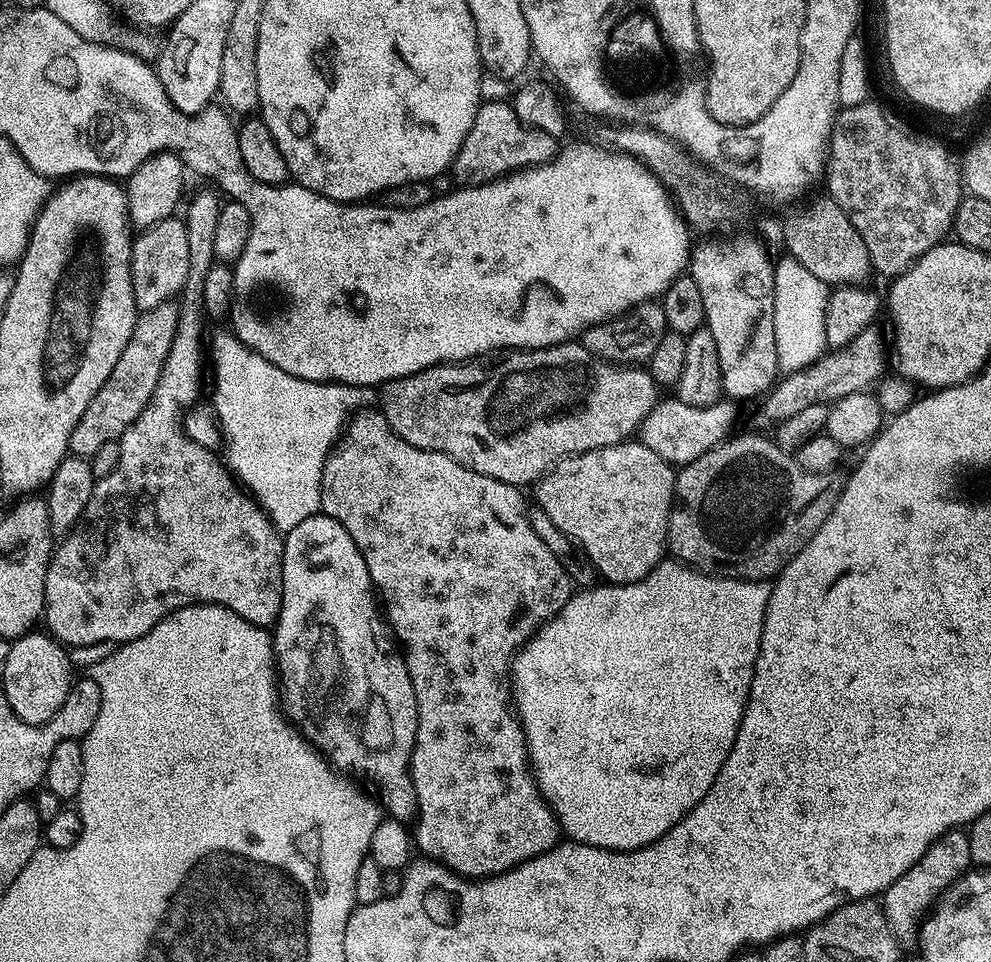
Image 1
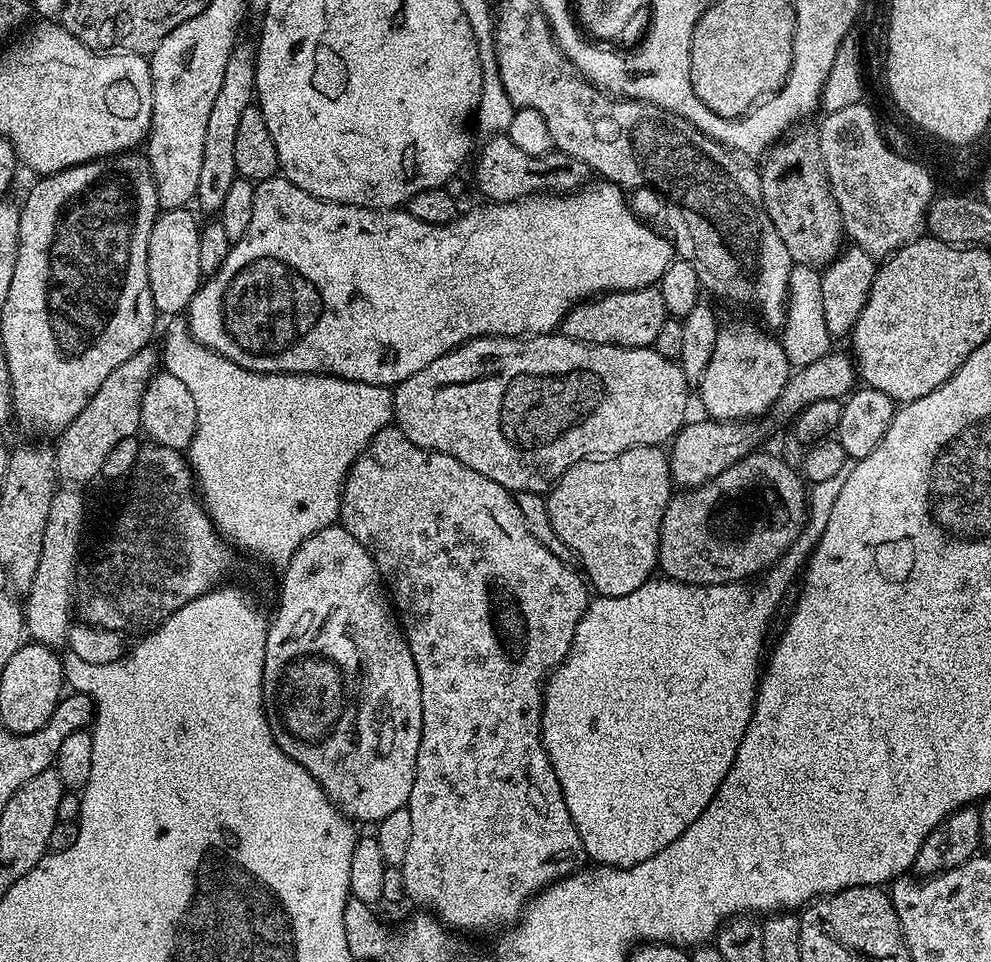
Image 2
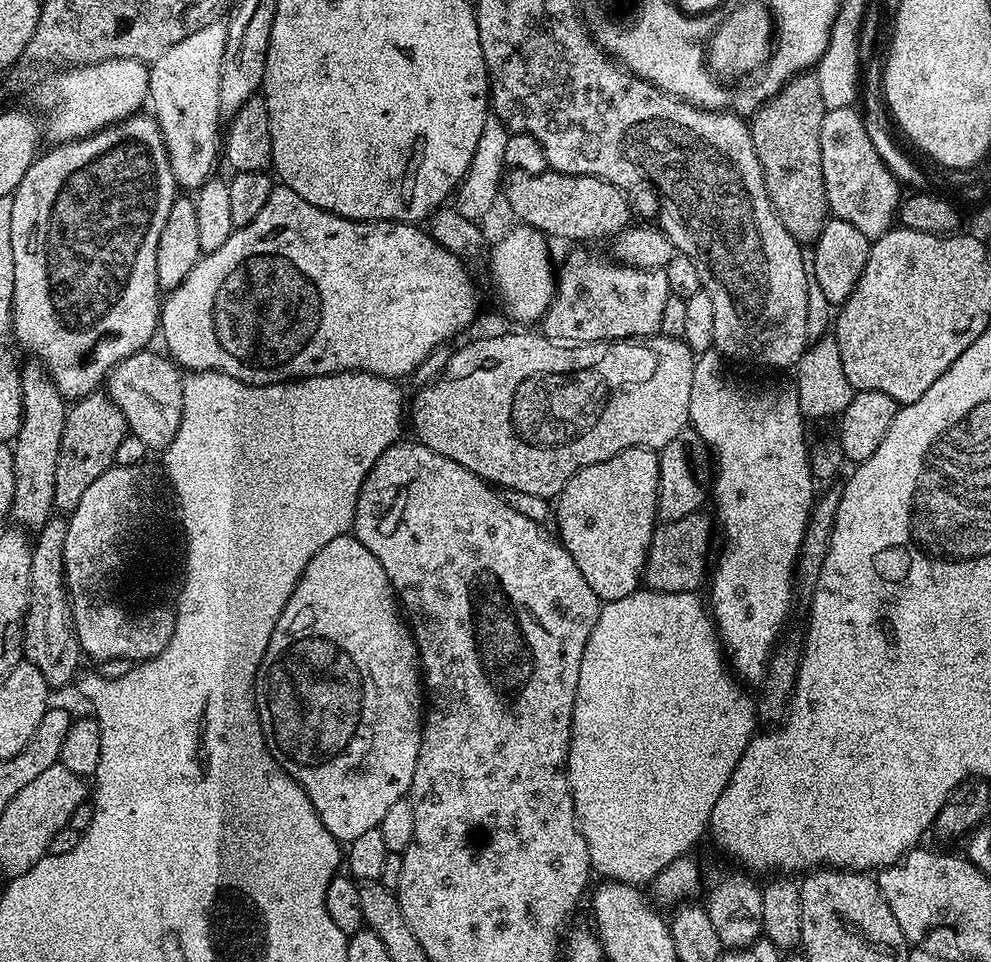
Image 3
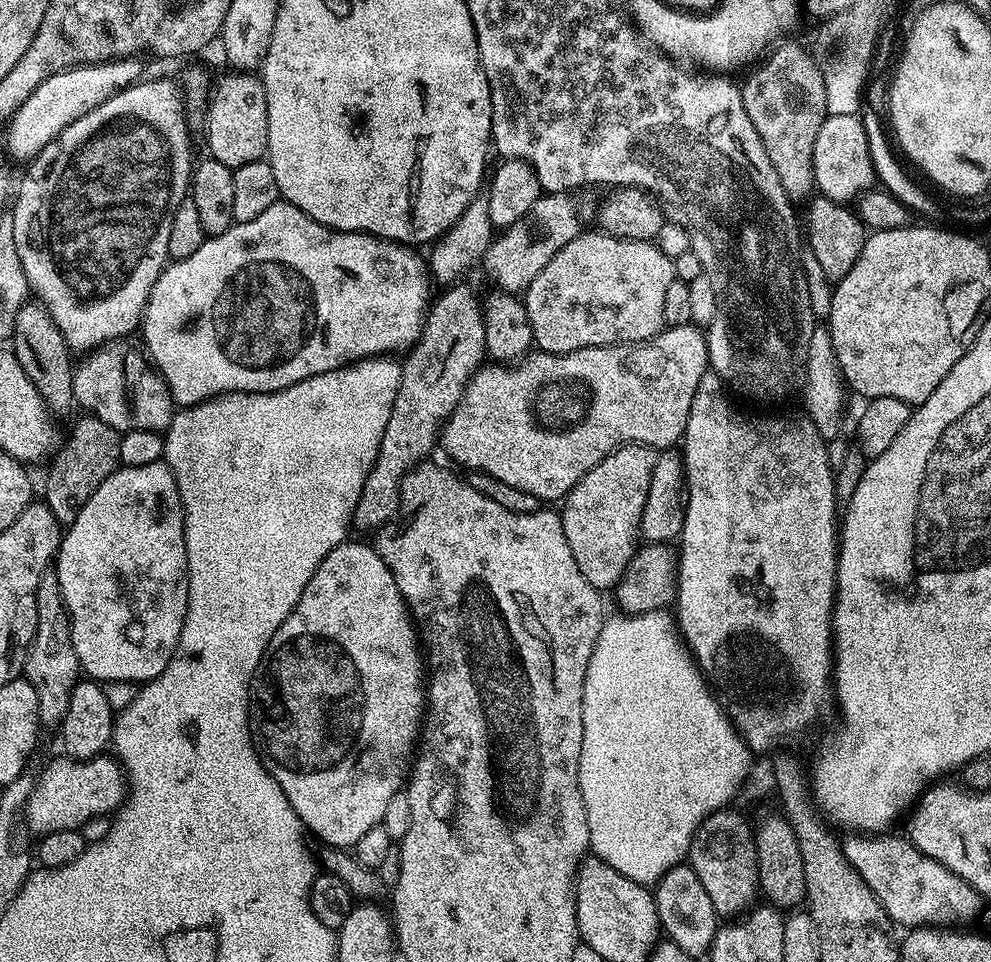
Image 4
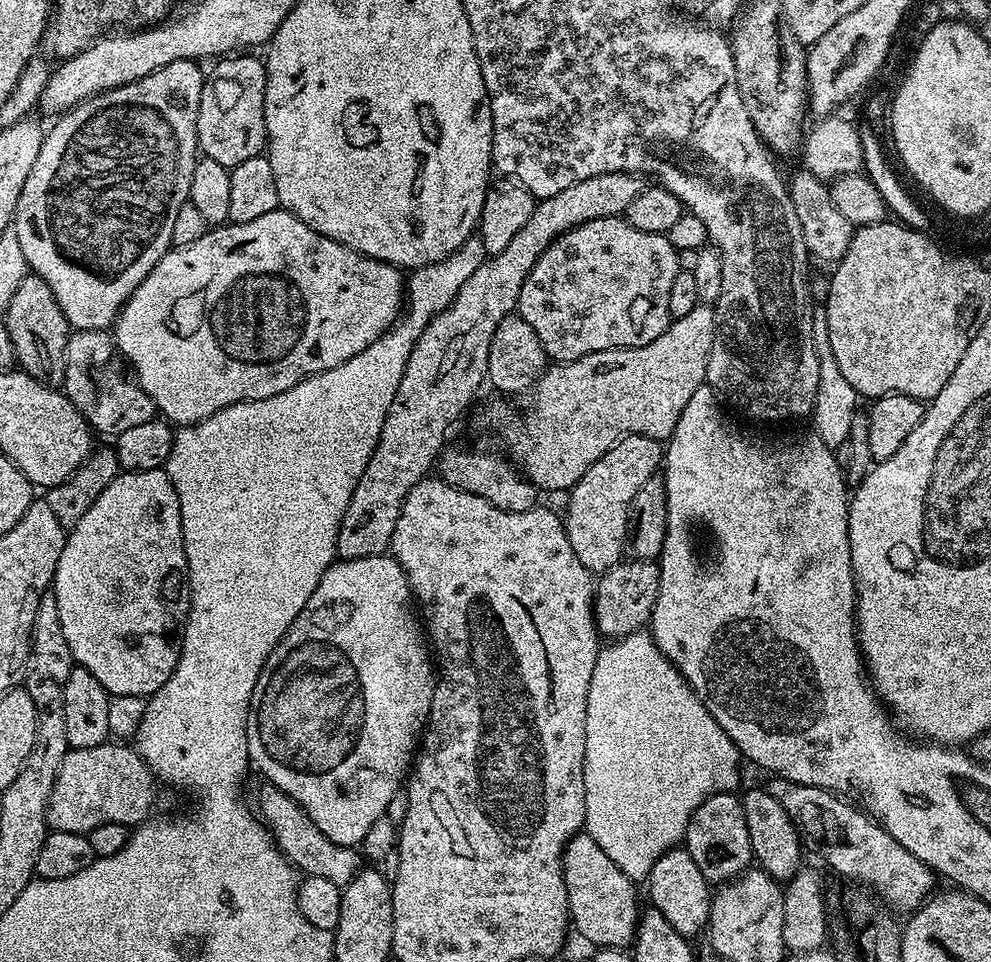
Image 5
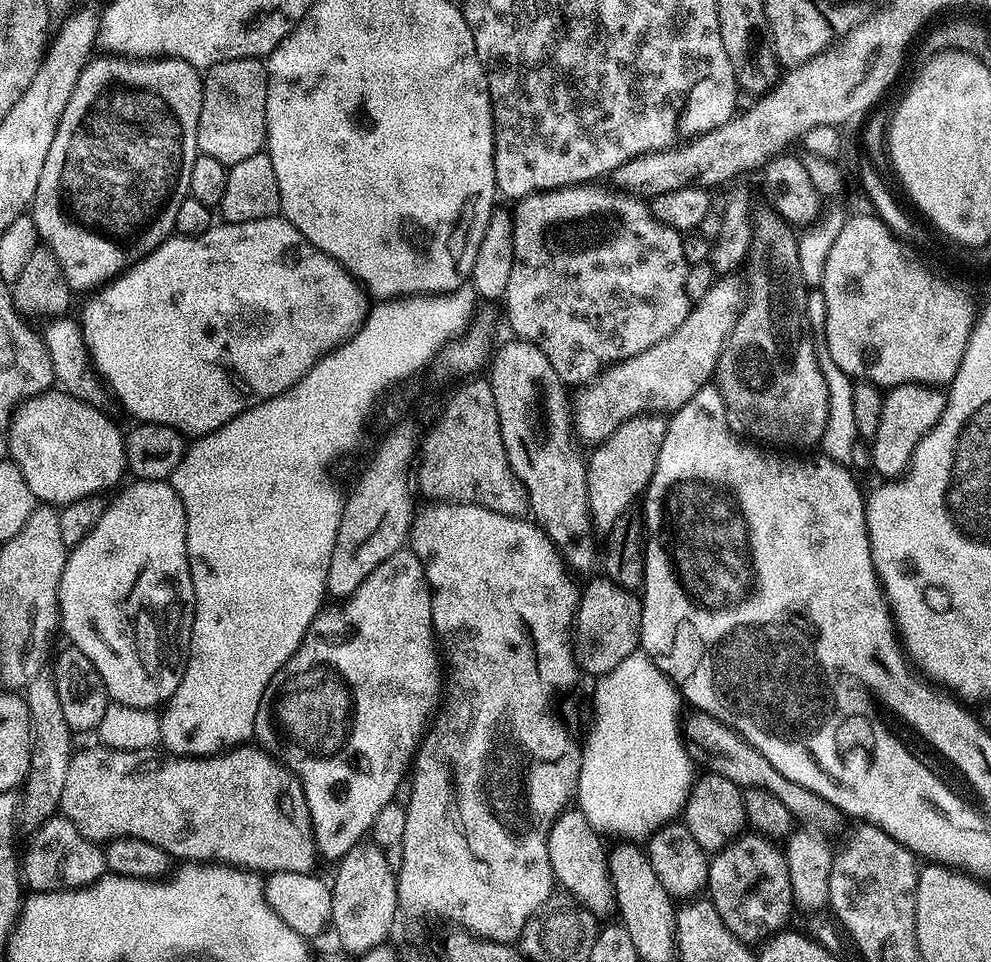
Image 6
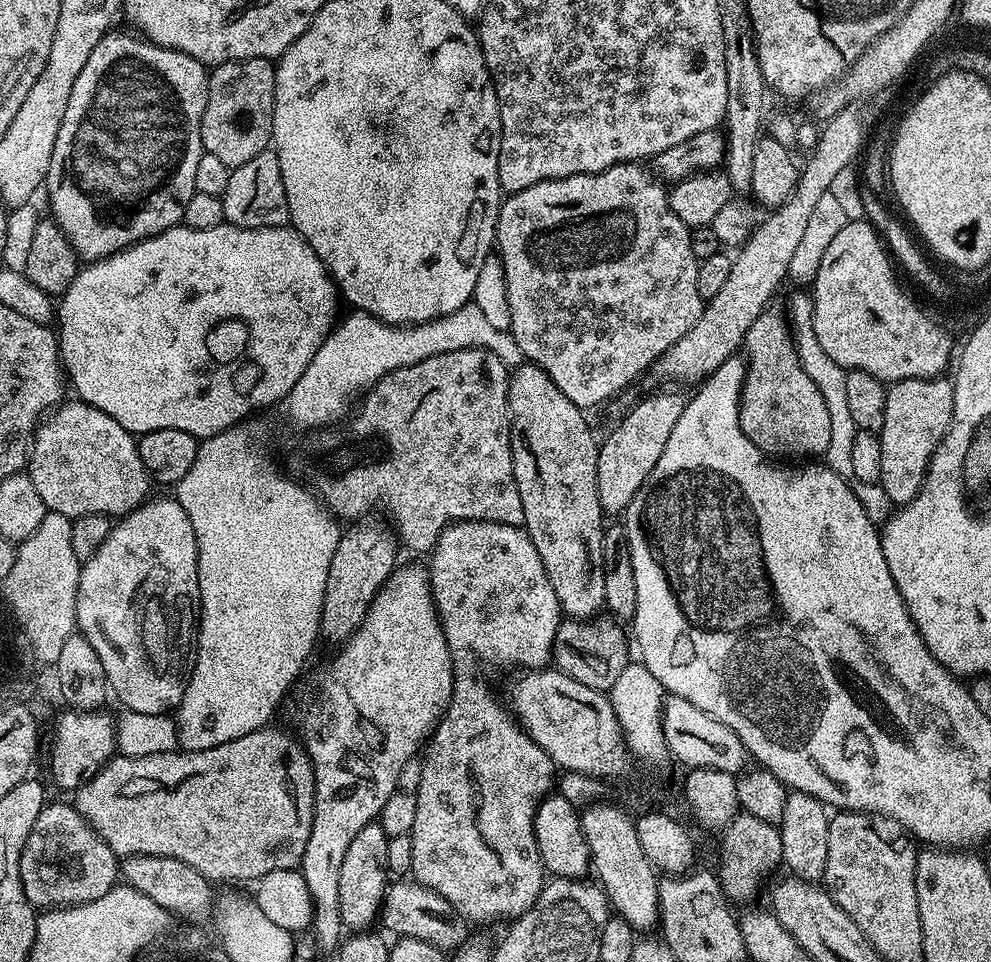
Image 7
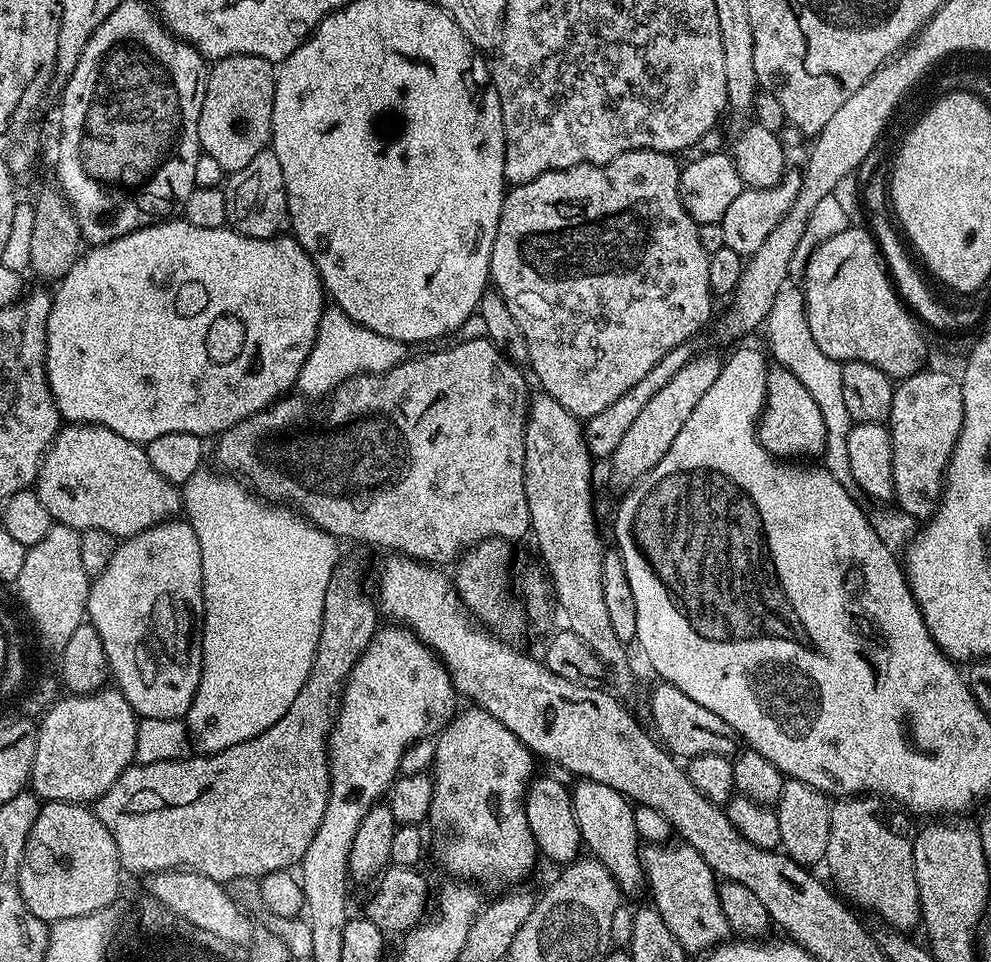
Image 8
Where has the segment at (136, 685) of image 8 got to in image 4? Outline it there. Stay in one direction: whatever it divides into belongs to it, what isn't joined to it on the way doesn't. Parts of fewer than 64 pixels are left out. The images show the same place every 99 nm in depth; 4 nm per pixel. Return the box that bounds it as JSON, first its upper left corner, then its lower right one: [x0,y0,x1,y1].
[54,459,188,686]

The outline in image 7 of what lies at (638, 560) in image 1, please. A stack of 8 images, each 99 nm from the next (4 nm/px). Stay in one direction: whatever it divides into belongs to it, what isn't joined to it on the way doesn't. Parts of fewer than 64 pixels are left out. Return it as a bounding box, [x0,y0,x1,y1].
[598,392,686,514]

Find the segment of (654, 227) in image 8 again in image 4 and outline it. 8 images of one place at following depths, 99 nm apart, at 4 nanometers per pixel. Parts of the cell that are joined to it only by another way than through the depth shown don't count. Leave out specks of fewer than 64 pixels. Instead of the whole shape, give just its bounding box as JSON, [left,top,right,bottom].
[522,230,676,352]

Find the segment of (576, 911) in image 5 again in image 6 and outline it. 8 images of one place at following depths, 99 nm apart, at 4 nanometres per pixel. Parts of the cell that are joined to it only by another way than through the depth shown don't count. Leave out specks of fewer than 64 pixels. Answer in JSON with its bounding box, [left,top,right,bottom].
[548,810,616,918]

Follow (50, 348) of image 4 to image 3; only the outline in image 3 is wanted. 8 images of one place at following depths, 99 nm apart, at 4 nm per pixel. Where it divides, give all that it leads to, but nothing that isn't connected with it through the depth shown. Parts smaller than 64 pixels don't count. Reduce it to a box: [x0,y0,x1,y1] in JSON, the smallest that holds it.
[11,362,66,530]

